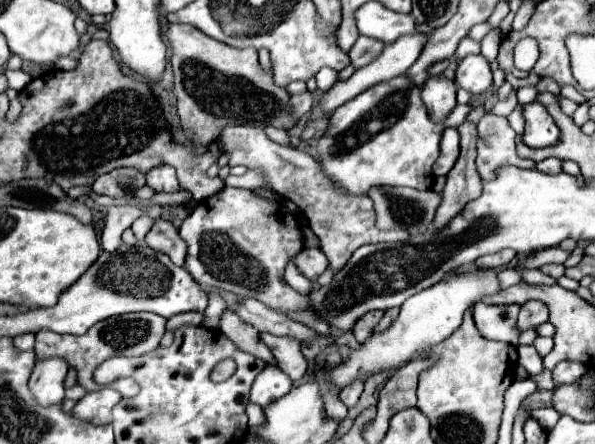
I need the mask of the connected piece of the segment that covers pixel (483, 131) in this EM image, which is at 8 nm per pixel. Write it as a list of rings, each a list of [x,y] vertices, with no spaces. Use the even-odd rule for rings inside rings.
[[[486,113],[478,123],[478,173],[482,181],[490,181],[494,177],[494,169],[502,165],[516,167],[536,167],[534,161],[520,159],[516,155],[514,129],[508,125],[506,117],[496,117]]]

